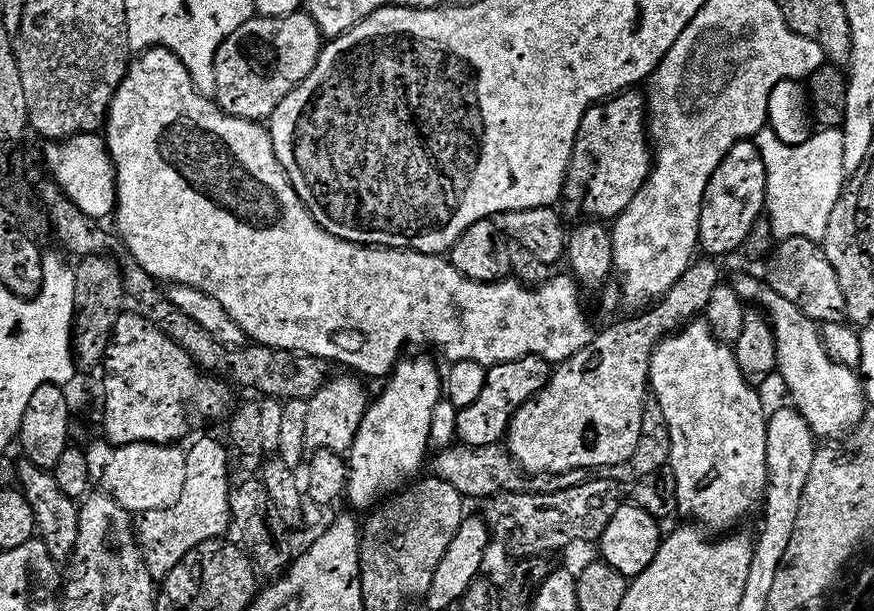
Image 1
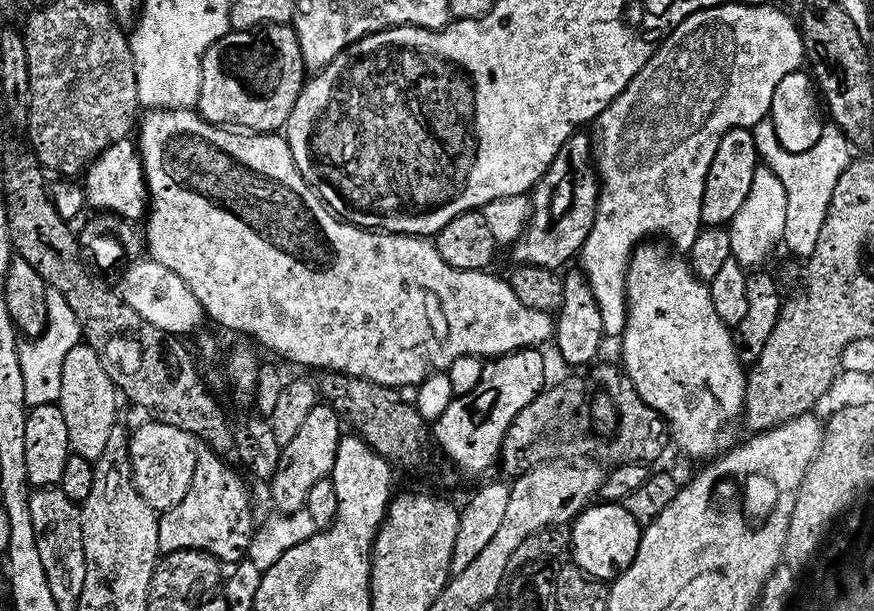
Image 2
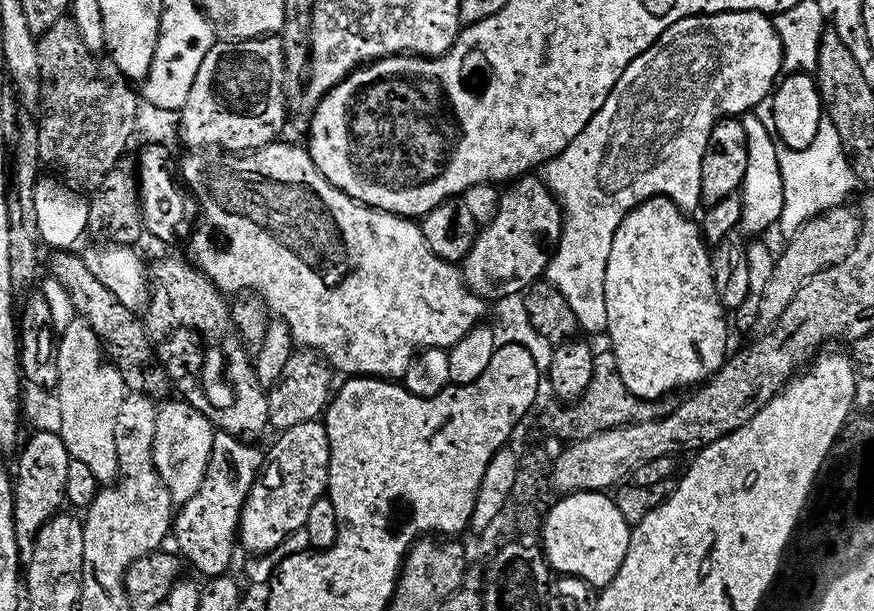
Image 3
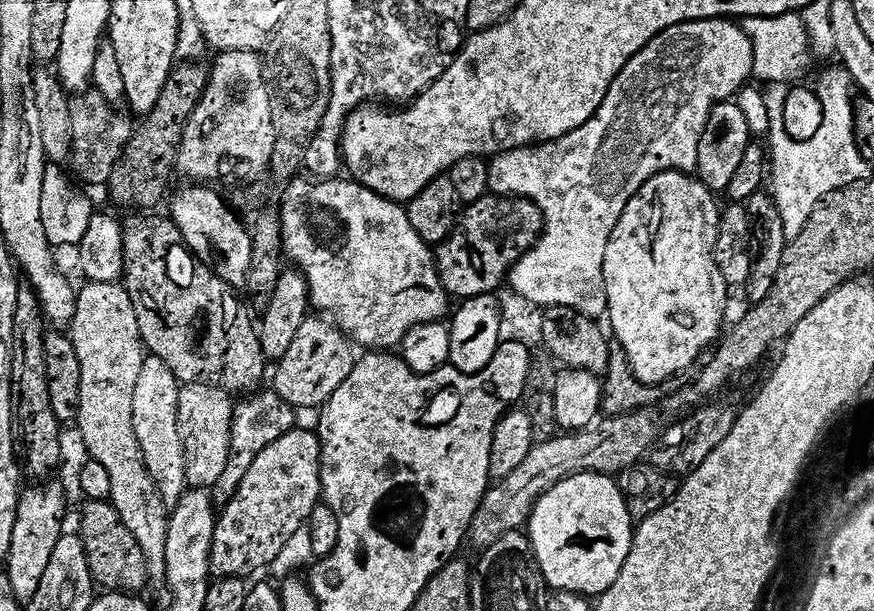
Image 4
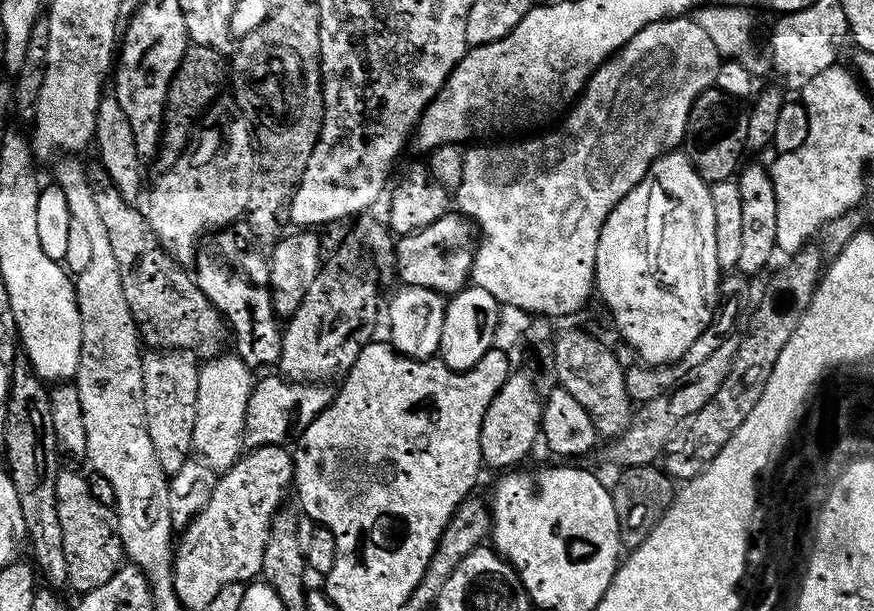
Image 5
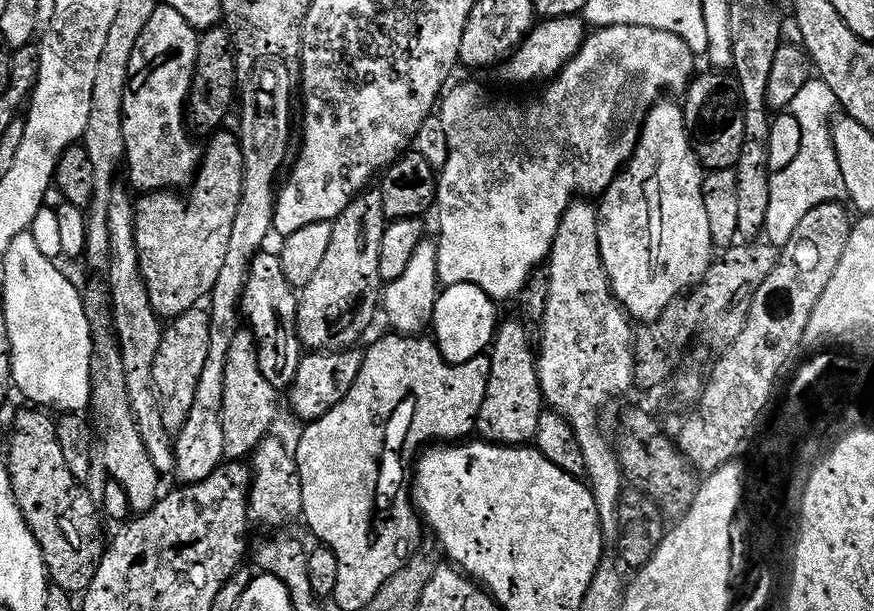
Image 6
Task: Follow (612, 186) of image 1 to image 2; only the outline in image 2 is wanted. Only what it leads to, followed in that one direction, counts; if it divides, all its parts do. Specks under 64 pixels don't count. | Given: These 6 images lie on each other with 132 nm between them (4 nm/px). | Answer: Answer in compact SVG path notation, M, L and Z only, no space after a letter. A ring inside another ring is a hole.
M577 134L568 139L548 173L531 193L531 223L510 252L517 265L560 270L563 264L583 253L586 238L590 238L590 232L594 230L602 187L594 171L593 137L591 140L584 135Z

